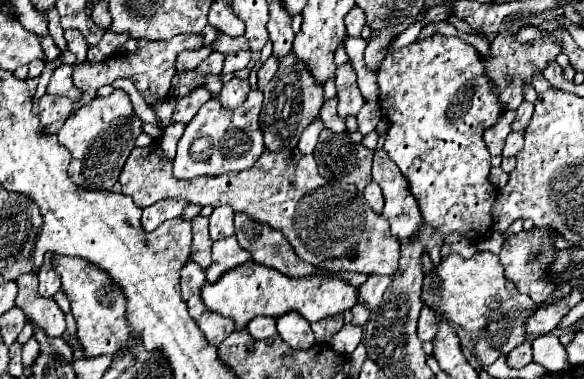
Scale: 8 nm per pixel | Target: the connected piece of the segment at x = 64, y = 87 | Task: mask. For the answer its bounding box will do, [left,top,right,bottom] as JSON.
[48,64,80,98]

